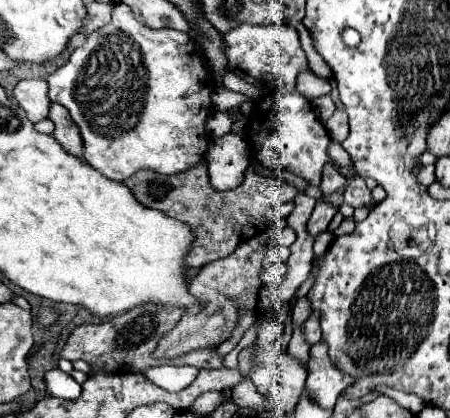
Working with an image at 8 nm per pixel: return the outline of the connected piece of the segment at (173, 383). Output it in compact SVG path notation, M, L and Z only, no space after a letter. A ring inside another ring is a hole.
M157 366L157 368L147 368L147 370L141 370L139 374L143 378L147 378L149 382L169 390L169 392L179 392L183 388L187 388L195 376L197 376L197 368L191 368L191 366Z

